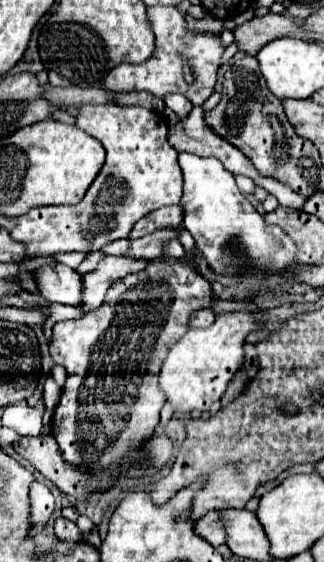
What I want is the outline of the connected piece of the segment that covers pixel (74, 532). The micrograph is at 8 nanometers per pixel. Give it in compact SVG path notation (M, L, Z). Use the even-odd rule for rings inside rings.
M57 517L53 521L53 529L55 529L55 535L59 539L79 539L79 535L81 535L77 525L65 517Z

